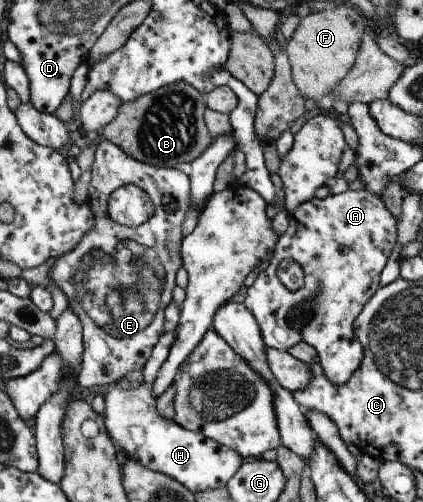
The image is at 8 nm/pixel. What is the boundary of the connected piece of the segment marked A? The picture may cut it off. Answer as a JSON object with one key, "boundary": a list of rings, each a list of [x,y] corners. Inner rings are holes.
{"boundary":[[[347,190],[329,194],[323,199],[313,198],[299,204],[293,212],[288,212],[288,216],[288,228],[283,235],[279,235],[269,266],[248,284],[244,306],[253,314],[268,348],[287,352],[295,344],[309,344],[315,348],[320,368],[323,368],[323,375],[329,383],[343,386],[364,358],[363,346],[354,332],[355,318],[381,288],[381,272],[397,243],[395,216],[387,210],[379,196],[367,190]],[[283,260],[294,260],[303,270],[303,287],[295,292],[287,289],[277,277],[276,269]]]}

